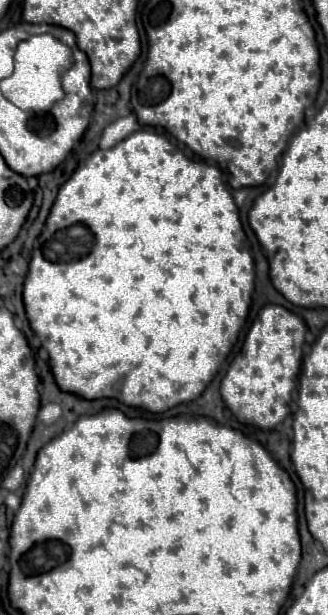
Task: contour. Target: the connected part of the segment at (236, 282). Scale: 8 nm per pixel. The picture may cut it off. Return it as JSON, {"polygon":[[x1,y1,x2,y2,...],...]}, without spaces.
{"polygon":[[139,129,111,149,97,149,85,161,85,165,77,169,61,185,59,195,51,207,49,221,45,223,43,233,35,241,29,273,25,277,23,301,31,329,41,339,41,345,49,351,55,381,63,391,81,395,85,399,113,397,129,407,143,407,151,413,163,413,179,403,197,399,203,393,203,389,211,383,211,379,215,377,221,363,227,359,231,347,237,341,239,329,243,327,251,305,253,289,255,289,253,257,249,253,245,231,239,219,239,209,223,181,221,169,209,161,187,157,185,151,179,145,173,145,165,133,159,133,155,129]]}

